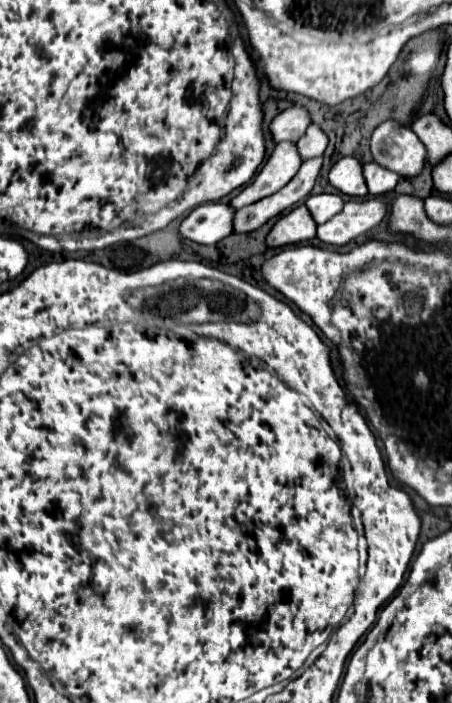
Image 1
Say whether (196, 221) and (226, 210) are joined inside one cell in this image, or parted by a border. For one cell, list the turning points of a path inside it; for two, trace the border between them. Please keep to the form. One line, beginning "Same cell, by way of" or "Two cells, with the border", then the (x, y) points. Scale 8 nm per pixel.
Same cell, by way of (194, 216)

